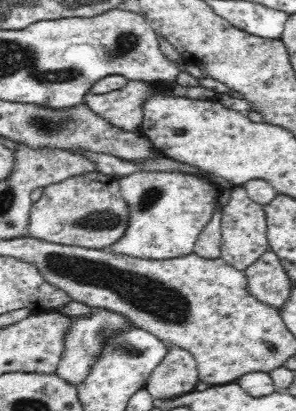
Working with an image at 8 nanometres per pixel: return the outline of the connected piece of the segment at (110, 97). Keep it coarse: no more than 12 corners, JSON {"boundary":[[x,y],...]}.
{"boundary":[[130,81],[107,94],[88,94],[94,114],[138,132],[150,87]]}

